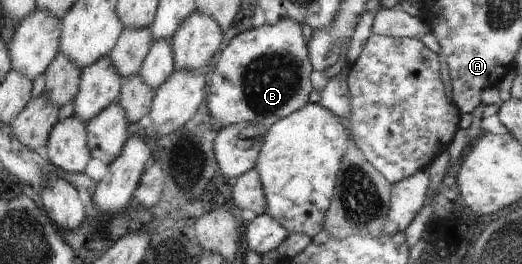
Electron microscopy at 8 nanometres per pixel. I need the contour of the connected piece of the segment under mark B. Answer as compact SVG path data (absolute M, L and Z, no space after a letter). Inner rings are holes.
M283 18L275 24L266 22L260 28L250 28L233 37L220 52L219 60L211 78L208 100L208 112L212 118L221 122L223 127L239 123L263 125L270 129L273 124L287 118L309 104L309 94L313 92L309 43L303 40L302 26L293 18Z

